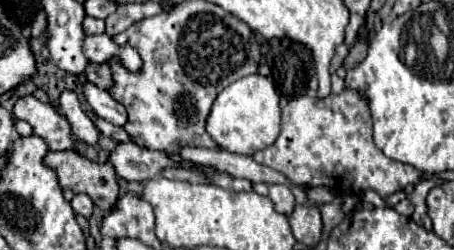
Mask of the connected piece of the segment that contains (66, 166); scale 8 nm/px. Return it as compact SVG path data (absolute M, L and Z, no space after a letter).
M60 150L60 152L46 152L44 160L42 160L48 168L52 168L58 176L58 184L62 188L70 188L74 194L82 192L82 194L88 194L92 198L92 202L108 212L110 208L116 206L116 200L118 200L118 178L116 178L116 172L112 168L112 164L96 164L88 158L84 158L82 154L78 154L76 150Z

